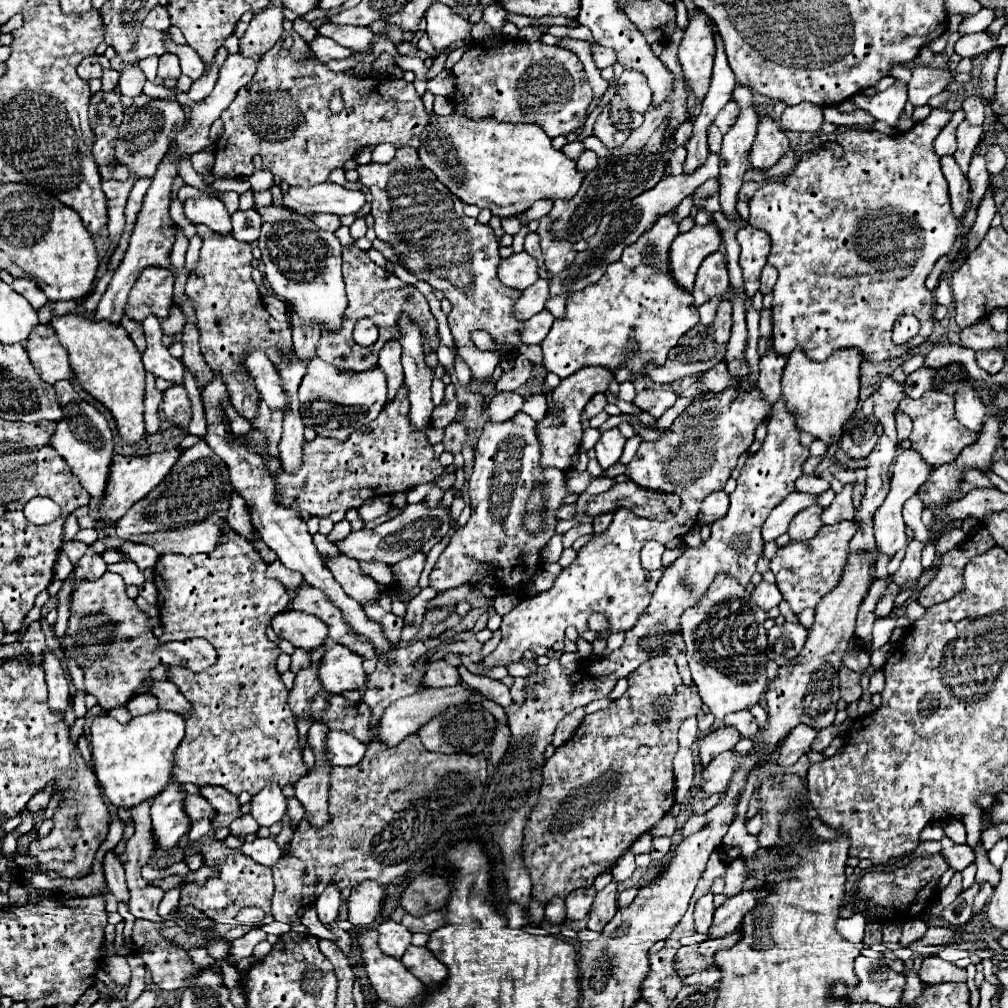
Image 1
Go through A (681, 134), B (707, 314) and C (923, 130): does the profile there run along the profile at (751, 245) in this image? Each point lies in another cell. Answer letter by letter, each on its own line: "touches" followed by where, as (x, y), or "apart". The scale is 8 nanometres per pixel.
A: apart
B: apart
C: touches (768, 236)

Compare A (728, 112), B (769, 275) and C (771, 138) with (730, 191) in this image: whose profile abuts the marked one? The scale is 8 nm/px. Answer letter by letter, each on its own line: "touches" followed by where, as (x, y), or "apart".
A: touches (737, 114)
B: apart
C: touches (753, 142)

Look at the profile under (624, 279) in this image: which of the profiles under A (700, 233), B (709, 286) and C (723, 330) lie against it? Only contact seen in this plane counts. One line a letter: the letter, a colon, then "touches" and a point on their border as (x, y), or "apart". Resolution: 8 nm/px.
A: touches (671, 268)
B: touches (692, 300)
C: touches (669, 351)

